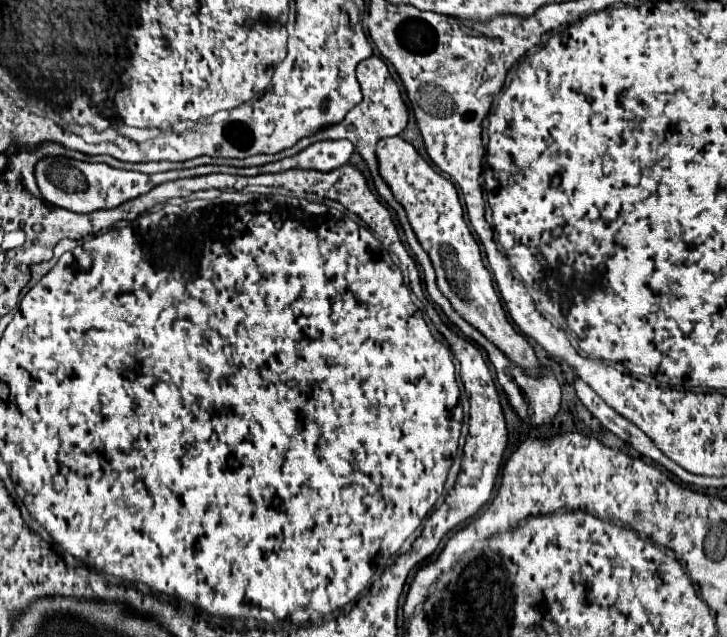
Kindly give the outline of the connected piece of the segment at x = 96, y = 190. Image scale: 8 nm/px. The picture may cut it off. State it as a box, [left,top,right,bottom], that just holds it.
[35,157,155,213]

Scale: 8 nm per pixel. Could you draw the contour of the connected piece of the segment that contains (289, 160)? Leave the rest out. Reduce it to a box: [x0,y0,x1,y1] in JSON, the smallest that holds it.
[159,139,353,183]

